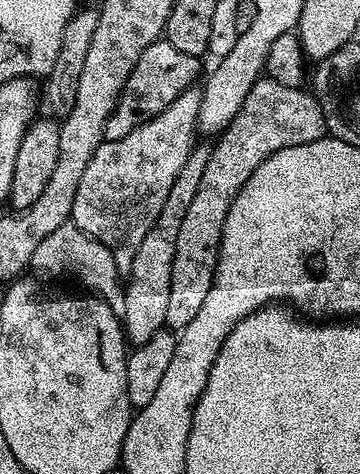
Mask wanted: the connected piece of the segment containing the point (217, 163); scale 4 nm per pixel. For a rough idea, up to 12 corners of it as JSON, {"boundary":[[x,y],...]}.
{"boundary":[[256,80],[182,218],[169,329],[198,314],[226,214],[270,154],[328,132],[311,91]]}

